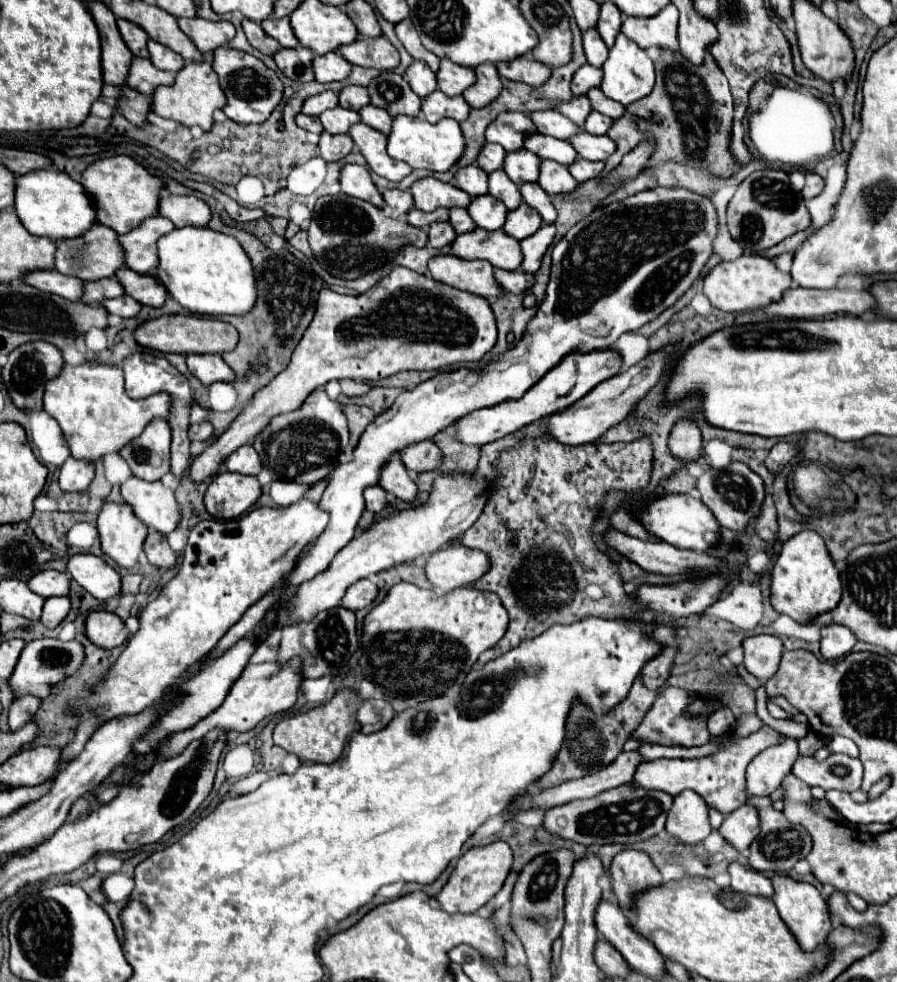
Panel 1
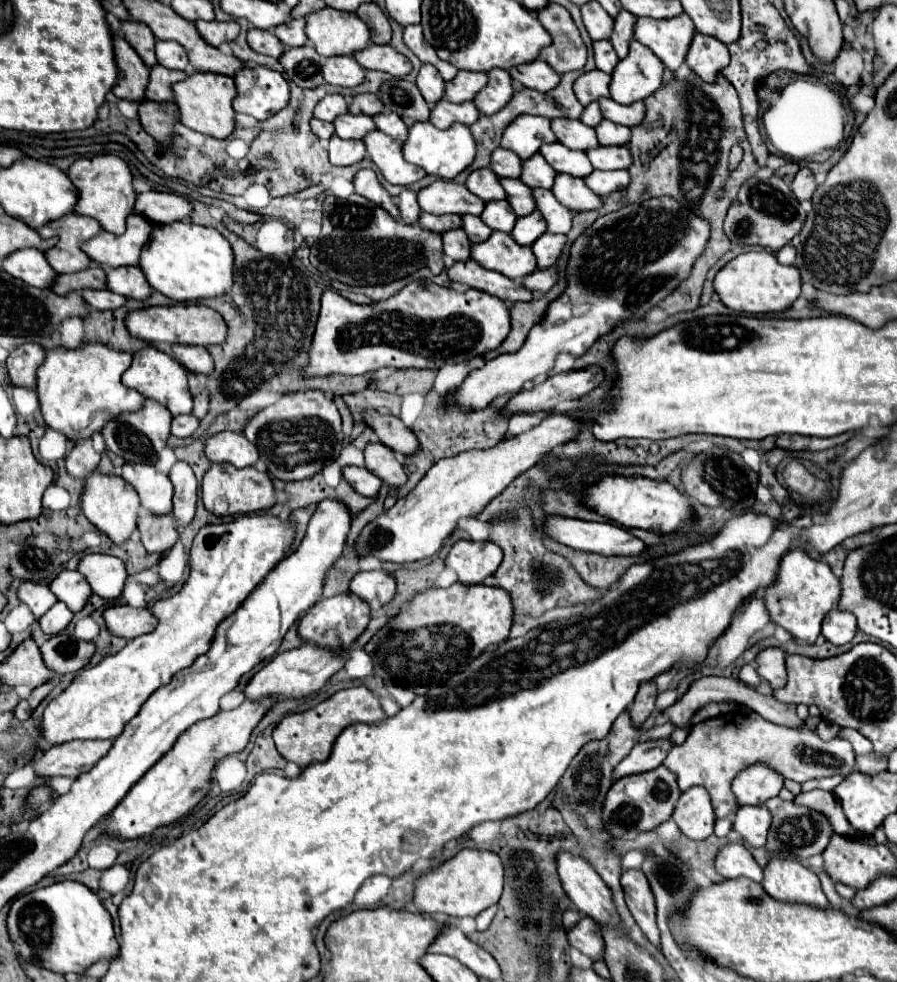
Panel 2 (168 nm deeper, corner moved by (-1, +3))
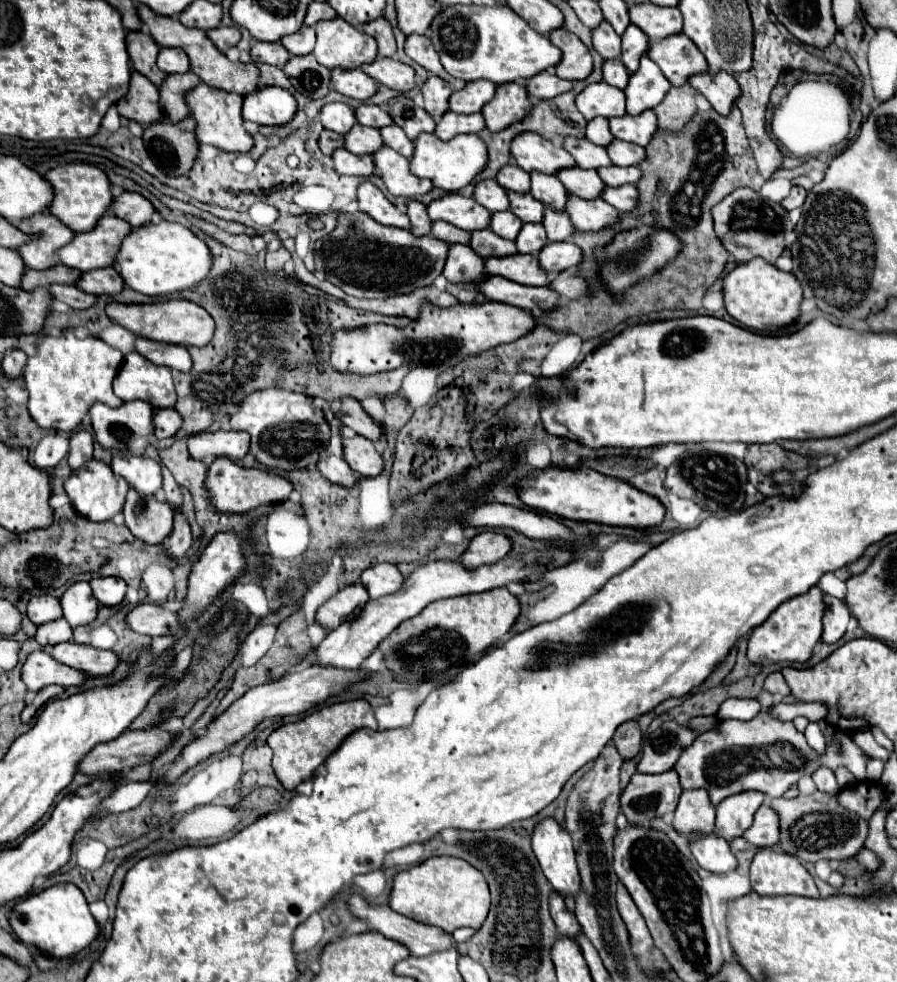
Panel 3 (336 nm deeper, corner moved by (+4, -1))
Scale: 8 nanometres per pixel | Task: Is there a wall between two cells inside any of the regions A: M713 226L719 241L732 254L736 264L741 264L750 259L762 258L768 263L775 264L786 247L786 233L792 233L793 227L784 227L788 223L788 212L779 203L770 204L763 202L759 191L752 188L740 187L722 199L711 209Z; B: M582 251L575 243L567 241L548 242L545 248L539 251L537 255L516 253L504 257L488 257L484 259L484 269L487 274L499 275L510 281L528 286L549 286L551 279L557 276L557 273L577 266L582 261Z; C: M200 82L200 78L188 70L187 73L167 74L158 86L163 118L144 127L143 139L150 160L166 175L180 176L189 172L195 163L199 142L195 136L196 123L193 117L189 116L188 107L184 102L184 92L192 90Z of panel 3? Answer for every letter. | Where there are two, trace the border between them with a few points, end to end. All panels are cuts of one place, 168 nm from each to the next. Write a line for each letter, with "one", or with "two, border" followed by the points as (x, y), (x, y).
A: one
B: two, border (537, 255), (538, 264), (550, 279)
C: two, border (163, 116), (165, 115), (173, 122), (181, 120), (186, 115), (188, 116)

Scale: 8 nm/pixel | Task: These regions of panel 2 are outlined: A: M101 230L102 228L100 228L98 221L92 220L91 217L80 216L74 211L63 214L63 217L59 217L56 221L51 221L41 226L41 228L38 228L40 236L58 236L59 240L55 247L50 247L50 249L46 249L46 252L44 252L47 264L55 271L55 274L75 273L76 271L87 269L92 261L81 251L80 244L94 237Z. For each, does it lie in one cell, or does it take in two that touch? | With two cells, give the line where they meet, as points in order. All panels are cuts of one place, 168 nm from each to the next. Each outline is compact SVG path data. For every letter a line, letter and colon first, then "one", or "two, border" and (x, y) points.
A: one

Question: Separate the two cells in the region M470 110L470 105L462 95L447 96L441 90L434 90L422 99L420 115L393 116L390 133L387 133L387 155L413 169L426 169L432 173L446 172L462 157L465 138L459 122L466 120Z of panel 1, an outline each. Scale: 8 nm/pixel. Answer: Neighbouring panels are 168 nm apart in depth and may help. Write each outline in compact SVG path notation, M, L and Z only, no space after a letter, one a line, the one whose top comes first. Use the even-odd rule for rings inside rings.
M434 90L422 99L420 114L430 123L437 123L444 117L459 123L466 120L470 110L470 105L462 95L447 96L441 90Z
M421 114L393 116L390 133L387 133L387 155L391 159L400 160L413 169L426 169L432 173L449 170L462 157L464 148L465 138L458 121L448 117L430 123Z

